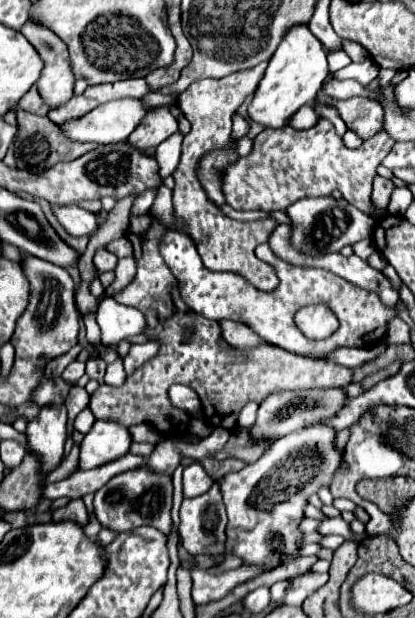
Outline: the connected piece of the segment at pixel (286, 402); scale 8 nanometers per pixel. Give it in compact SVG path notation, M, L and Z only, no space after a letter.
M311 388L307 392L275 392L267 396L263 404L259 404L257 420L249 428L249 436L255 442L265 442L265 440L275 440L285 434L303 430L313 424L323 424L331 416L335 416L335 412L339 412L339 408L343 408L347 402L349 398L345 388Z

